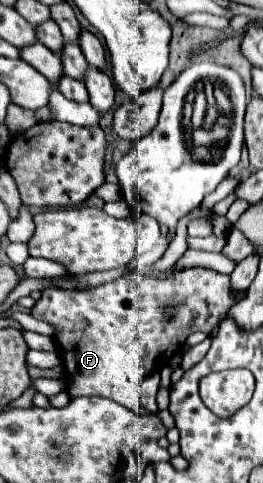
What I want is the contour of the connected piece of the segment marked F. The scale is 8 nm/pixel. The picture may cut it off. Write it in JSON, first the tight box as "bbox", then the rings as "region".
{"bbox":[30,267,234,415],"region":[[[192,267],[168,279],[130,273],[88,291],[48,287],[30,313],[58,327],[56,341],[70,377],[70,397],[106,397],[136,415],[146,415],[146,409],[138,403],[142,381],[152,373],[160,373],[162,365],[178,355],[190,333],[202,331],[210,335],[234,301],[228,275]]]}

